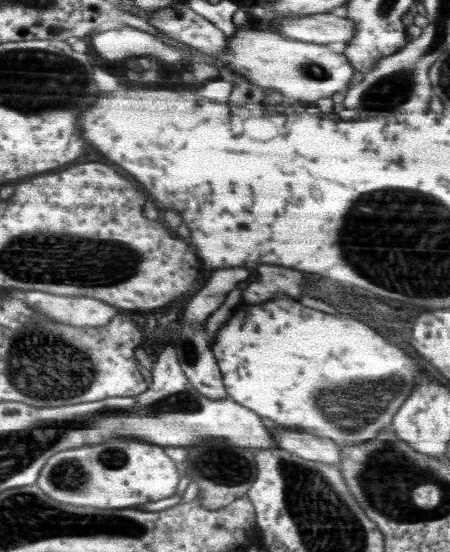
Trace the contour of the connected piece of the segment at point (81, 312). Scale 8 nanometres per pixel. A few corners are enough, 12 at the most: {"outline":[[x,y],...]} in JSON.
{"outline":[[25,291],[33,308],[77,326],[105,326],[119,314],[95,298]]}

